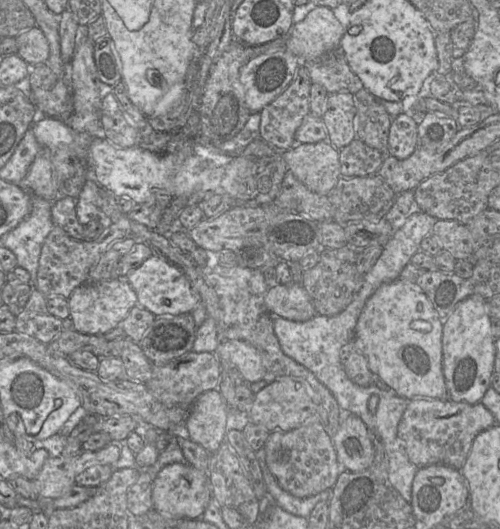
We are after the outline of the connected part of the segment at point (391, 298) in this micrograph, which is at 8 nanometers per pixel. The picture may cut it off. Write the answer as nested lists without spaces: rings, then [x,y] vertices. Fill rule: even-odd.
[[[398,278],[392,282],[382,284],[367,300],[358,318],[353,341],[356,348],[367,358],[369,369],[374,374],[374,376],[392,388],[397,395],[408,400],[414,398],[415,396],[447,399],[448,391],[443,373],[443,323],[444,321],[440,318],[433,304],[423,291],[415,284]]]

